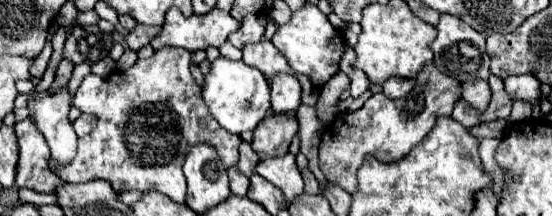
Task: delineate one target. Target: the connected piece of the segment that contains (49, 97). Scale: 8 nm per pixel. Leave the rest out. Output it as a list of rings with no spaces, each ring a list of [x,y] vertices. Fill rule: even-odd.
[[[20,80],[16,84],[16,90],[22,92],[22,94],[30,94],[32,92],[32,98],[28,100],[28,110],[30,110],[30,120],[36,124],[36,128],[44,134],[48,146],[50,146],[50,152],[52,152],[52,162],[56,162],[58,166],[62,164],[68,164],[72,158],[74,158],[74,152],[76,152],[76,140],[78,136],[74,134],[72,130],[72,124],[68,122],[68,112],[70,112],[70,106],[72,106],[72,94],[68,92],[68,86],[62,86],[58,88],[56,92],[50,92],[50,90],[44,90],[44,92],[34,92],[36,84],[34,82],[26,82],[26,80]]]

